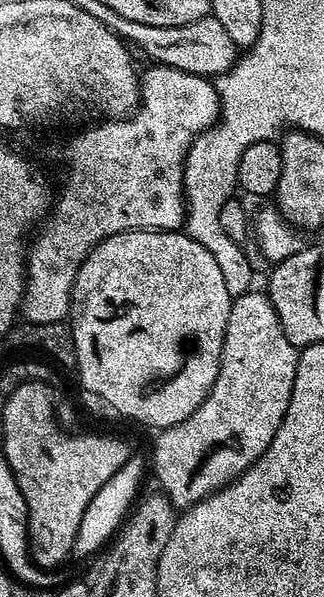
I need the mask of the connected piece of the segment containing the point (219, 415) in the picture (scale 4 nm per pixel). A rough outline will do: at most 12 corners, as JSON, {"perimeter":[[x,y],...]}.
{"perimeter":[[270,297],[231,303],[213,388],[162,427],[155,478],[186,508],[269,448],[299,350]]}

